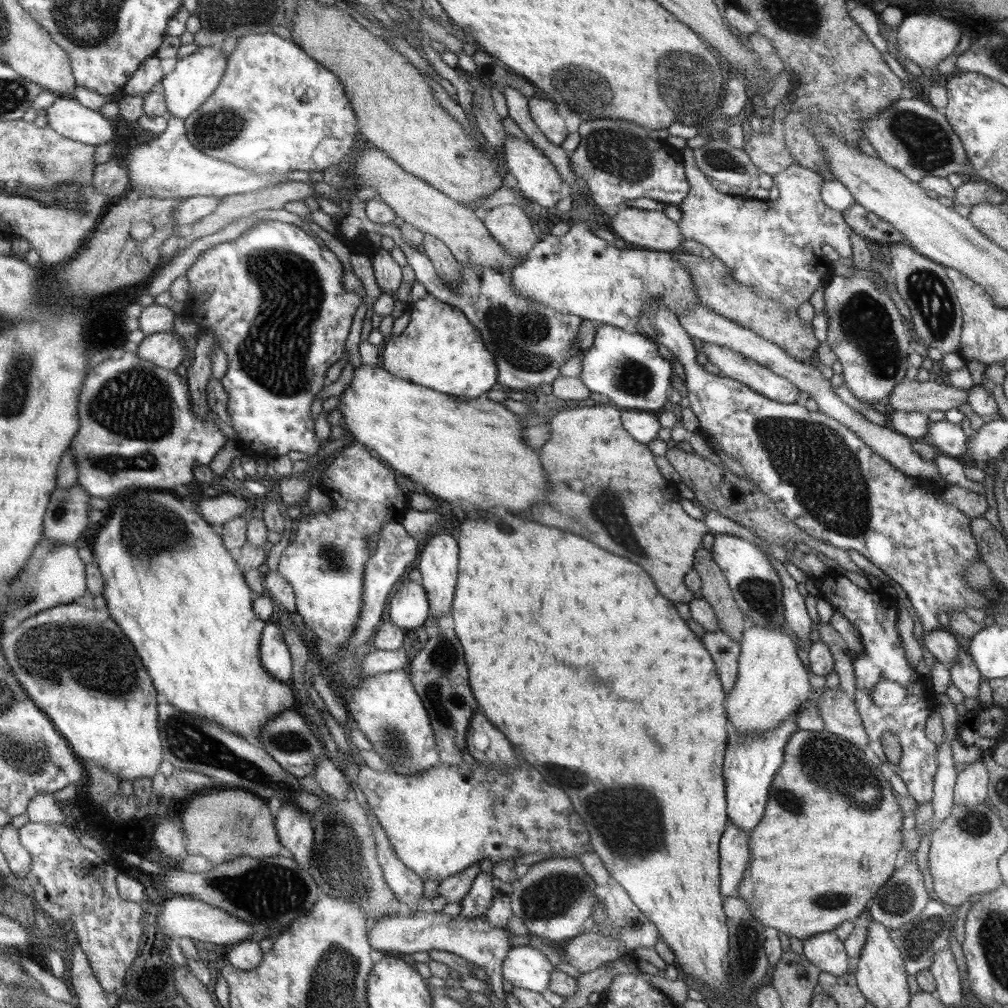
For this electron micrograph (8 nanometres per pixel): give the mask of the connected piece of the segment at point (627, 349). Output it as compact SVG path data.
M601 324L596 328L594 345L583 356L580 380L592 393L598 393L605 402L610 400L610 404L620 406L621 409L662 410L662 406L668 402L666 392L670 388L670 382L672 382L672 364L658 354L656 344L652 340L648 340L646 336L642 336L638 332L637 334L630 334L630 331L626 332L626 330L610 326L610 324Z

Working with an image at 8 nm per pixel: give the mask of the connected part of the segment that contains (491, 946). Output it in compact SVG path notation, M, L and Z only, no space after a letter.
M417 911L409 918L394 914L370 921L368 934L371 935L372 946L384 954L403 952L412 955L415 952L444 950L444 952L460 956L476 966L476 969L484 968L491 975L492 981L489 984L493 987L495 994L499 998L506 998L506 991L502 989L502 981L505 979L502 974L502 964L512 950L510 936L515 936L515 934L508 931L507 928L490 925L486 916L468 919L460 913L456 917L448 917L443 911Z

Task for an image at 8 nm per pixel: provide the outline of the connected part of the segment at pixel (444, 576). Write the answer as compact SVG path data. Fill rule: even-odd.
M444 525L424 545L418 570L422 575L422 585L427 590L432 615L438 618L448 616L458 576L458 542Z

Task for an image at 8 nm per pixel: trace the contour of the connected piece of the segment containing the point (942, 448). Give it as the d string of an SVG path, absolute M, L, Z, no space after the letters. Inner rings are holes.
M946 419L942 421L929 420L926 436L917 440L934 445L939 453L965 460L968 437L961 425L954 424L954 422L948 422Z

